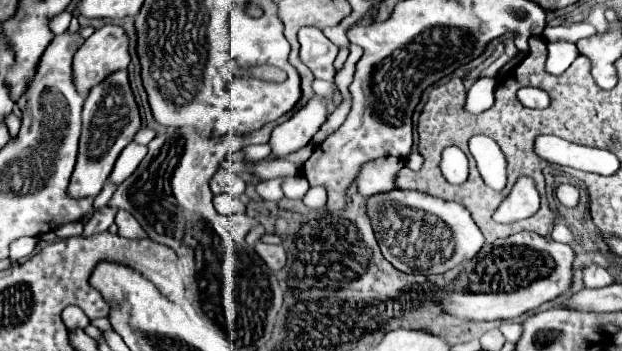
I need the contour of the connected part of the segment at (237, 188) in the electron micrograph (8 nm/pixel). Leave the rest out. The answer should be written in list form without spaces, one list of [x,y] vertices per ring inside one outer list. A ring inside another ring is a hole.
[[[219,169],[213,177],[211,177],[211,183],[209,183],[213,195],[219,195],[219,193],[229,193],[229,195],[241,195],[245,191],[243,187],[243,179],[227,169]]]

